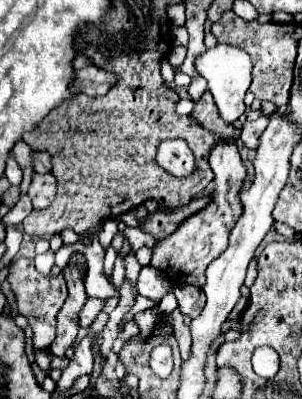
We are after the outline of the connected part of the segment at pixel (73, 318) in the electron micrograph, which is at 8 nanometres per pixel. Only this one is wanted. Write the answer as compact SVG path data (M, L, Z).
M63 268L63 274L67 276L67 288L69 296L65 304L61 306L57 314L57 336L51 344L53 356L65 356L65 350L75 342L77 332L81 328L79 324L79 312L87 300L85 286L83 286L83 268Z

